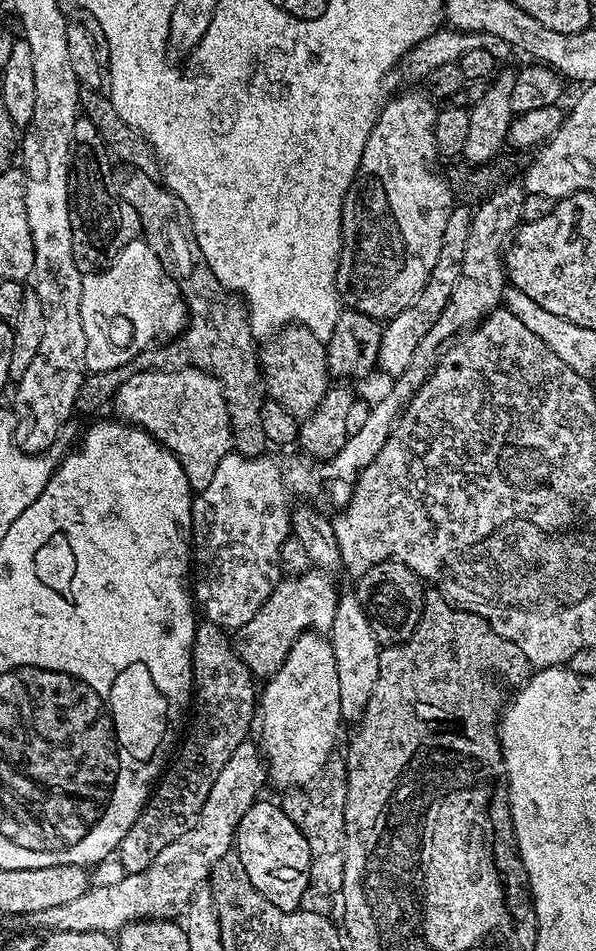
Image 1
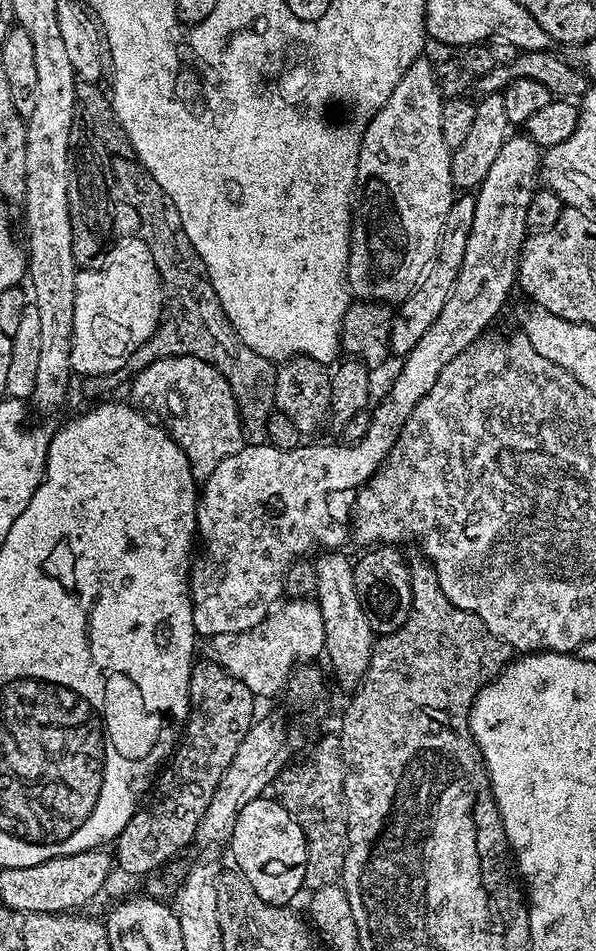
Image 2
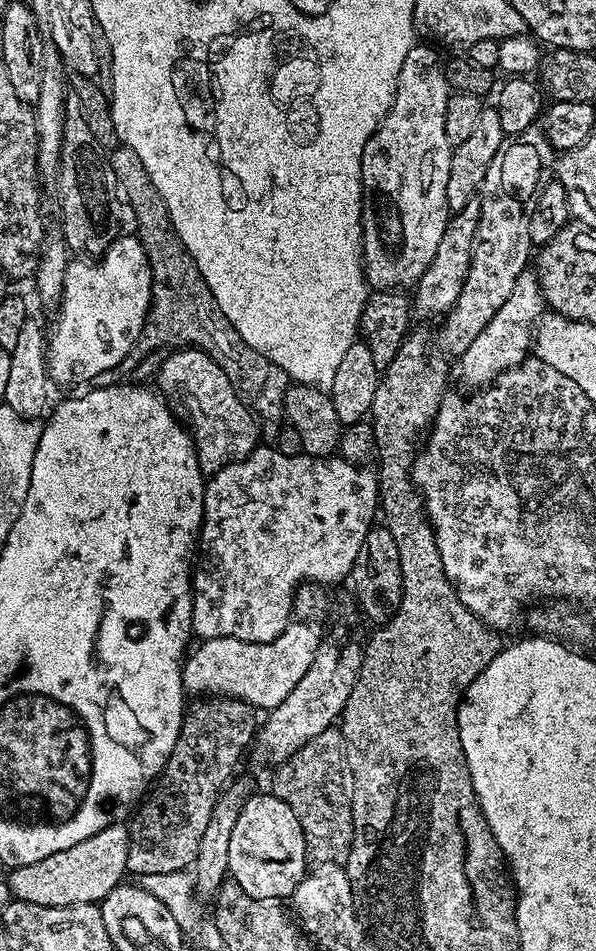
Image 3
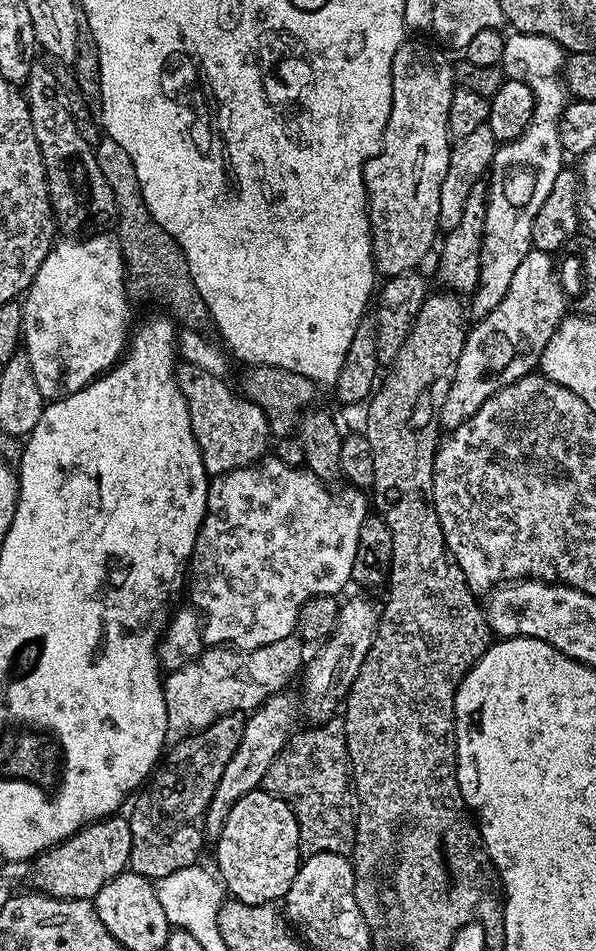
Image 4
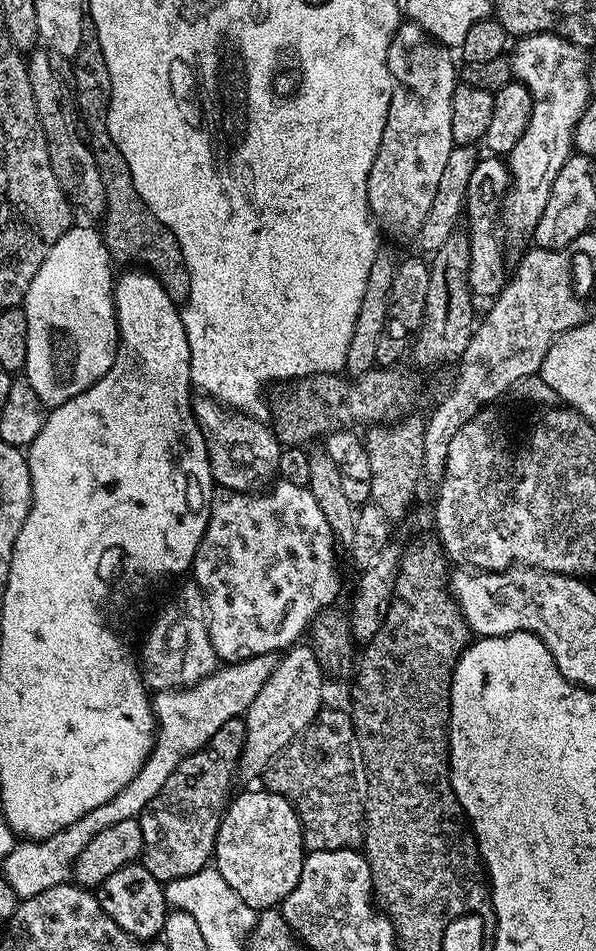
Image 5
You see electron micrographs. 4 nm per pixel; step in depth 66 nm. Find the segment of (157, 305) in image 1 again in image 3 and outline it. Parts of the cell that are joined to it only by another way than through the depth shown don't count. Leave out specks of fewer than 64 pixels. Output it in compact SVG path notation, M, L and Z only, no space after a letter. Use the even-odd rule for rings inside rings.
M139 235L118 238L95 262L88 258L73 259L66 270L64 295L58 301L60 317L56 320L56 329L47 337L51 383L87 385L96 374L118 367L144 331L151 306L152 275Z

